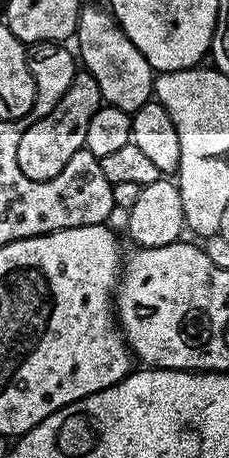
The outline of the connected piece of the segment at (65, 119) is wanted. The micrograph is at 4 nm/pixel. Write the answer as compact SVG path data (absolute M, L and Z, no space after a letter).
M78 71L71 87L67 87L67 92L63 94L63 99L55 103L55 108L49 114L29 121L27 131L23 139L19 139L17 148L19 171L23 171L23 175L27 175L27 179L32 181L55 179L55 175L59 175L59 171L67 167L71 155L85 148L87 126L91 124L91 118L95 116L95 111L101 109L102 104L95 75Z

